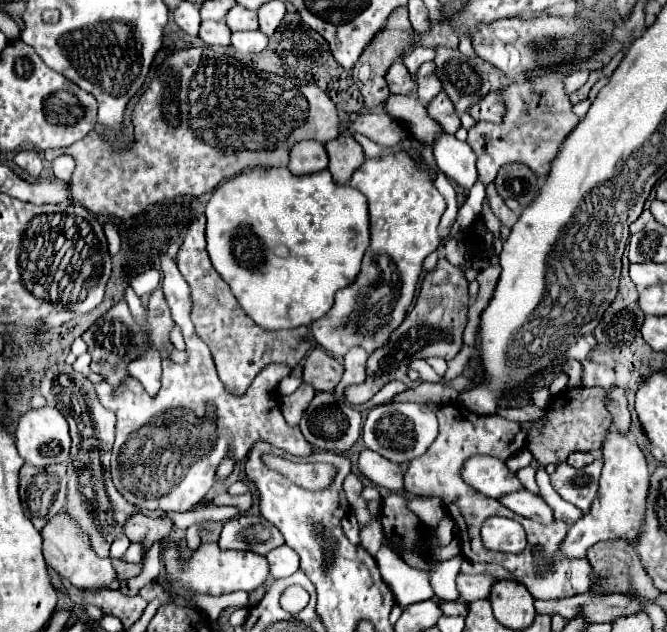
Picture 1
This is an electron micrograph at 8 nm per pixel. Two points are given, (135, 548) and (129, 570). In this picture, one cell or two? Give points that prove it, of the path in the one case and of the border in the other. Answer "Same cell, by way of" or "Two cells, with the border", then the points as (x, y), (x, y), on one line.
Two cells, with the border (122, 563), (140, 563), (144, 555), (146, 554)

